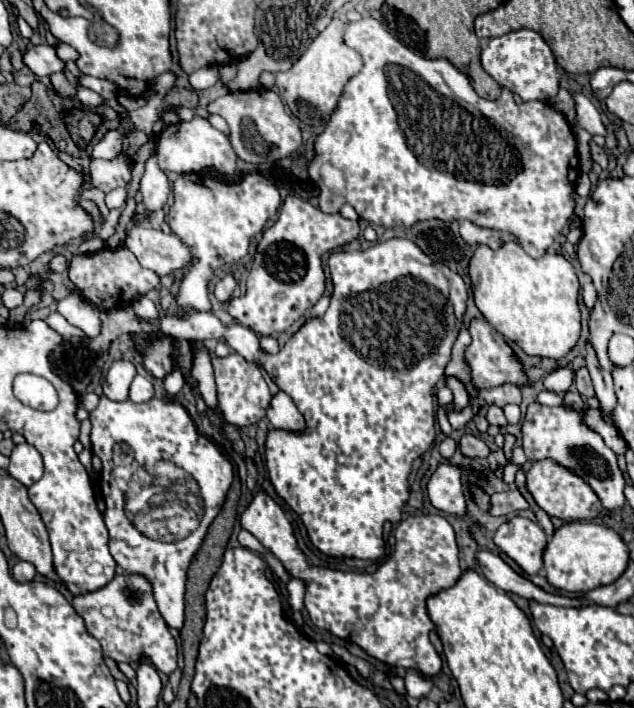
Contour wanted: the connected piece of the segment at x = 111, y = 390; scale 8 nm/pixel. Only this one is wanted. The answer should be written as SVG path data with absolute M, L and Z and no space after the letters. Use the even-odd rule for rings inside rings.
M116 361L110 365L108 375L102 383L104 395L112 401L128 401L128 389L136 375L136 369L130 361Z

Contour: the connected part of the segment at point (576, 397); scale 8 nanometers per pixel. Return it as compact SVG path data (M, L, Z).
M570 389L570 391L564 395L564 405L570 407L570 409L576 409L576 411L582 411L582 407L584 407L584 399L582 399L582 395L580 395L578 391Z

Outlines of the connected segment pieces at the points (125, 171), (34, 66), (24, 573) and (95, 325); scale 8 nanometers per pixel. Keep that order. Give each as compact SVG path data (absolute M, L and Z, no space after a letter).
M126 155L114 159L92 159L88 167L92 187L108 193L116 187L126 187L132 177L132 163Z
M42 43L38 47L32 47L24 53L24 65L34 73L34 75L52 75L64 69L64 61L58 59L54 47L48 43Z
M18 561L18 563L14 565L14 569L12 569L12 575L14 575L14 579L16 579L16 581L26 583L26 581L32 581L32 579L34 579L36 569L34 569L34 565L32 565L32 563Z
M70 293L68 297L60 299L56 311L64 315L70 325L82 329L86 335L100 335L100 309L86 301L82 295Z

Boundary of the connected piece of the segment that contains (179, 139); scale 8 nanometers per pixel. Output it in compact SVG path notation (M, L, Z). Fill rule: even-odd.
M194 117L192 121L180 121L176 125L168 125L166 129L162 129L158 135L156 153L158 163L164 171L198 173L208 167L214 167L224 175L232 175L236 171L236 153L230 141L202 117Z

